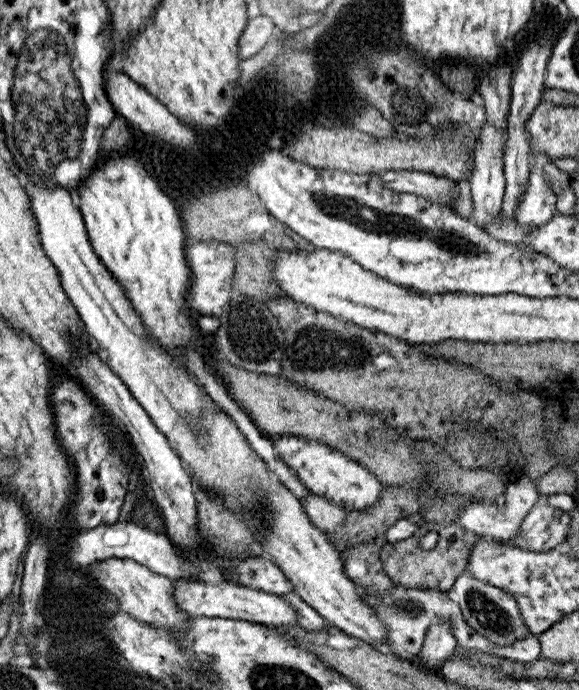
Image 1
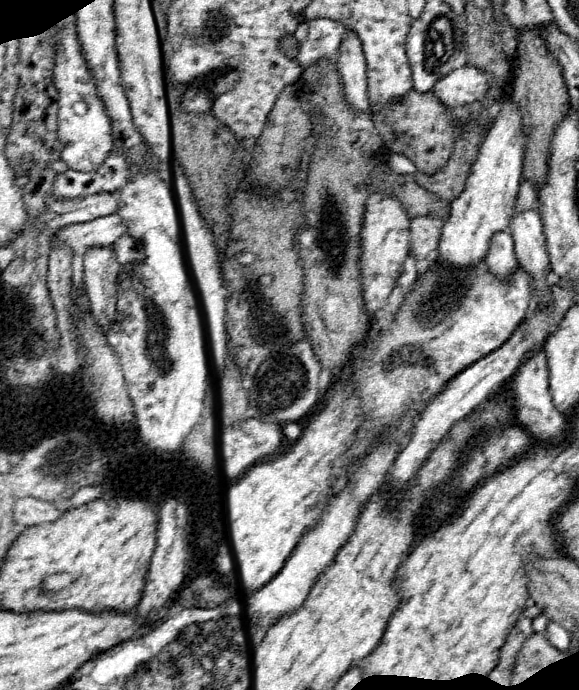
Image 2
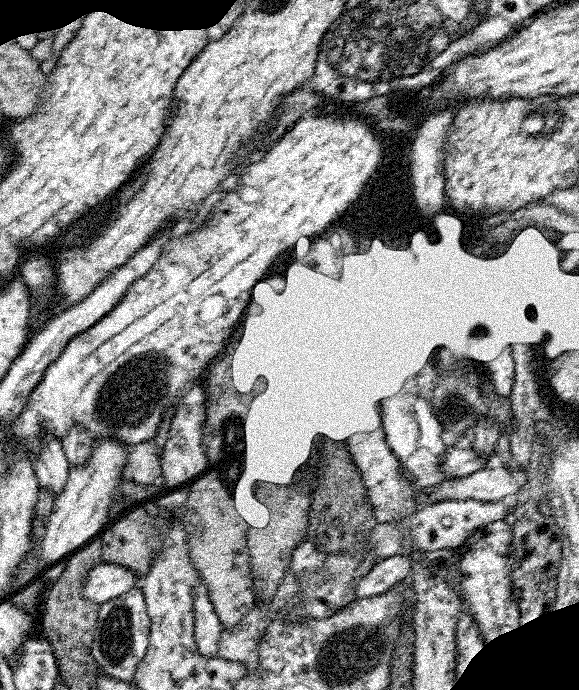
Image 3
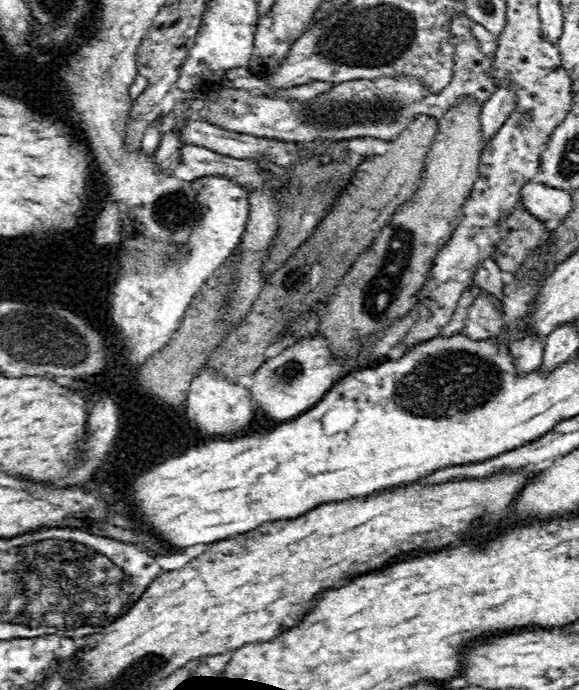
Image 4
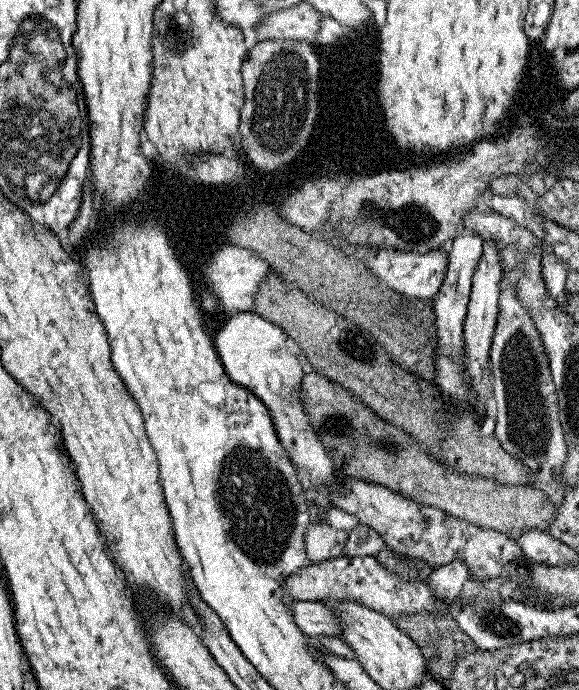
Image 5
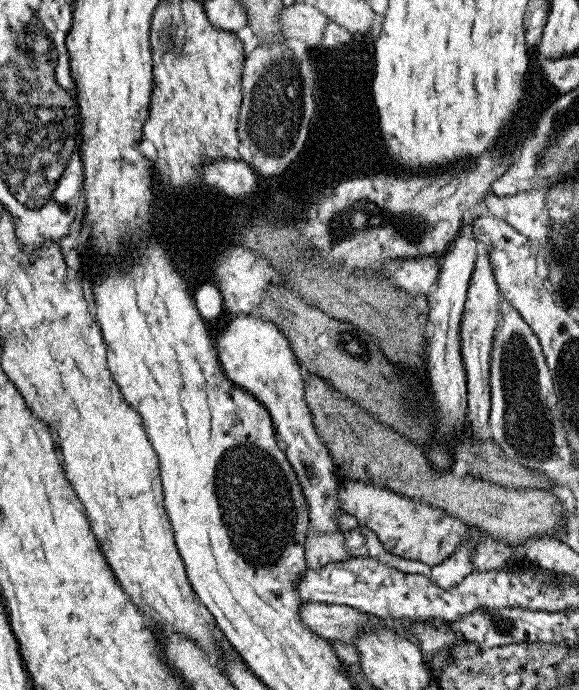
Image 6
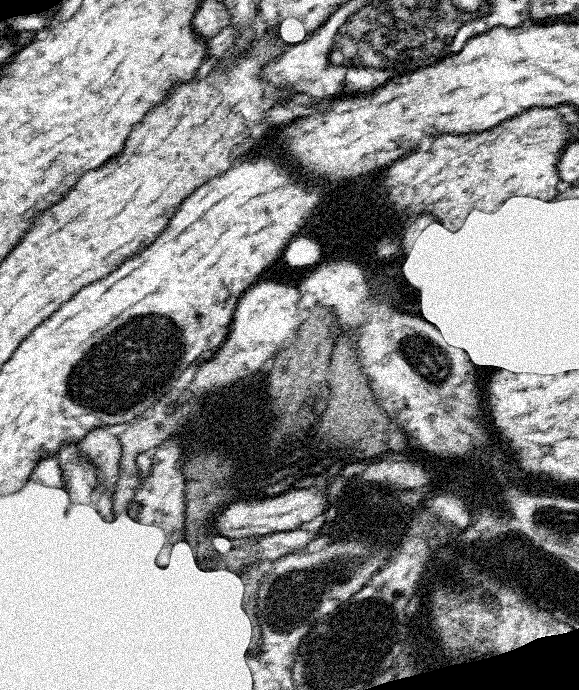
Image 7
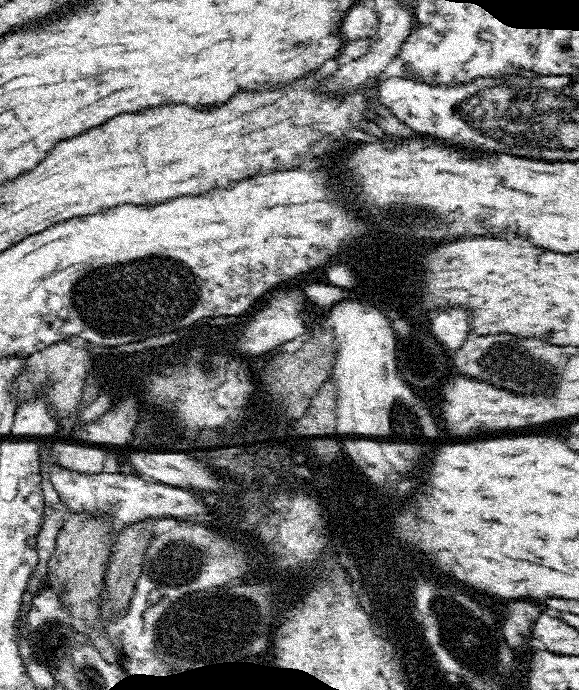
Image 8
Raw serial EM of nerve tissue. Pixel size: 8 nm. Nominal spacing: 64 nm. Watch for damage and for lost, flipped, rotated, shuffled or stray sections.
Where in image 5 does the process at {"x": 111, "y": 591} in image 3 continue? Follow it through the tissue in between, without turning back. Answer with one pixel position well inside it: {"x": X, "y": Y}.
{"x": 447, "y": 581}

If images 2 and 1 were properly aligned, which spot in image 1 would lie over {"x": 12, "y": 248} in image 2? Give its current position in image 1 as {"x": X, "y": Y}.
{"x": 504, "y": 131}

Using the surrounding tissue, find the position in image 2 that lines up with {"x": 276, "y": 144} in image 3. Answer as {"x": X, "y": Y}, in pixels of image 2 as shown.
{"x": 299, "y": 553}

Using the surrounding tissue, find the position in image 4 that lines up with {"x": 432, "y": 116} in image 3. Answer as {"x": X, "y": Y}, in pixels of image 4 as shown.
{"x": 59, "y": 491}

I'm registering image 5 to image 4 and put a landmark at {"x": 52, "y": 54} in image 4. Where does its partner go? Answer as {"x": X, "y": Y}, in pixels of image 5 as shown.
{"x": 568, "y": 93}

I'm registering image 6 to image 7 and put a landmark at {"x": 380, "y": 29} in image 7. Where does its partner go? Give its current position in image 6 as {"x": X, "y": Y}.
{"x": 23, "y": 153}

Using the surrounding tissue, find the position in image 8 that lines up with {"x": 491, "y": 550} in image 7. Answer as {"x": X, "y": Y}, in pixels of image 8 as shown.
{"x": 377, "y": 609}

